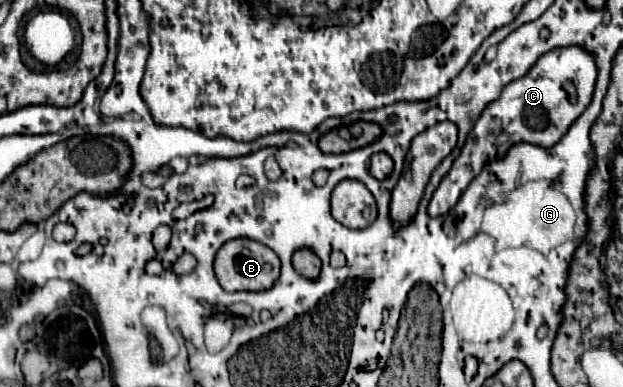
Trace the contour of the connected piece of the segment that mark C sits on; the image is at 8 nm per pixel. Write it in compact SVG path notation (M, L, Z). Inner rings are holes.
M570 46L570 48L556 48L544 54L530 68L526 76L510 82L502 90L500 98L484 108L472 132L468 134L468 140L460 156L454 160L450 172L442 178L440 186L436 188L428 204L428 214L442 216L448 210L452 210L462 192L468 188L468 184L482 172L486 162L498 160L502 150L520 142L536 144L542 148L554 146L568 132L572 122L588 108L594 92L594 82L596 82L596 64L592 54L588 54L586 50ZM566 82L572 82L576 86L576 100L572 100L570 94L564 90Z

